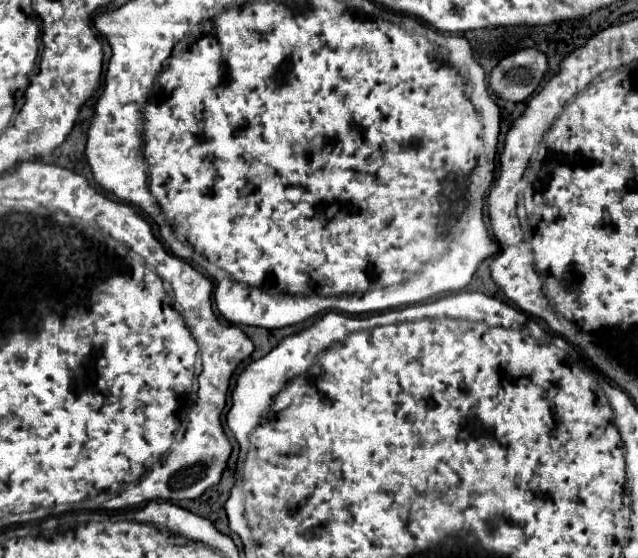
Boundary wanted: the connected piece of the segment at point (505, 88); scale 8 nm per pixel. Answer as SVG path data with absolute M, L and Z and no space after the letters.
M525 48L505 56L491 72L491 88L509 102L523 102L543 82L549 70L549 60L537 48Z

